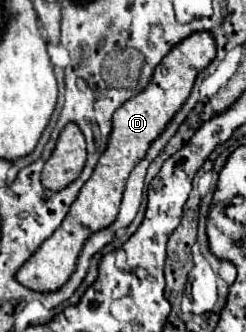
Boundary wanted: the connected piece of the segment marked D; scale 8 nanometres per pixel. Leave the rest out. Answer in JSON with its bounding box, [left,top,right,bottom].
[16,31,216,291]

